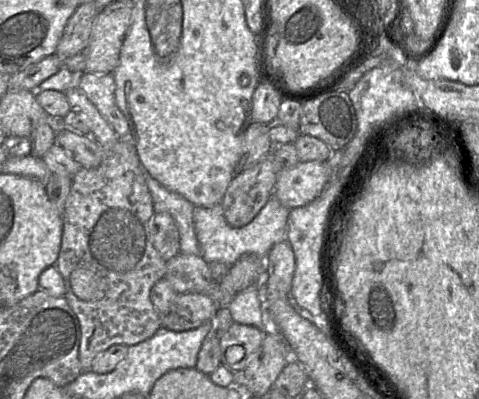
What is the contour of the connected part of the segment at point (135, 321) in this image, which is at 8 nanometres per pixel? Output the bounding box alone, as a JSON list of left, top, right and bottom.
[56,138,166,371]

